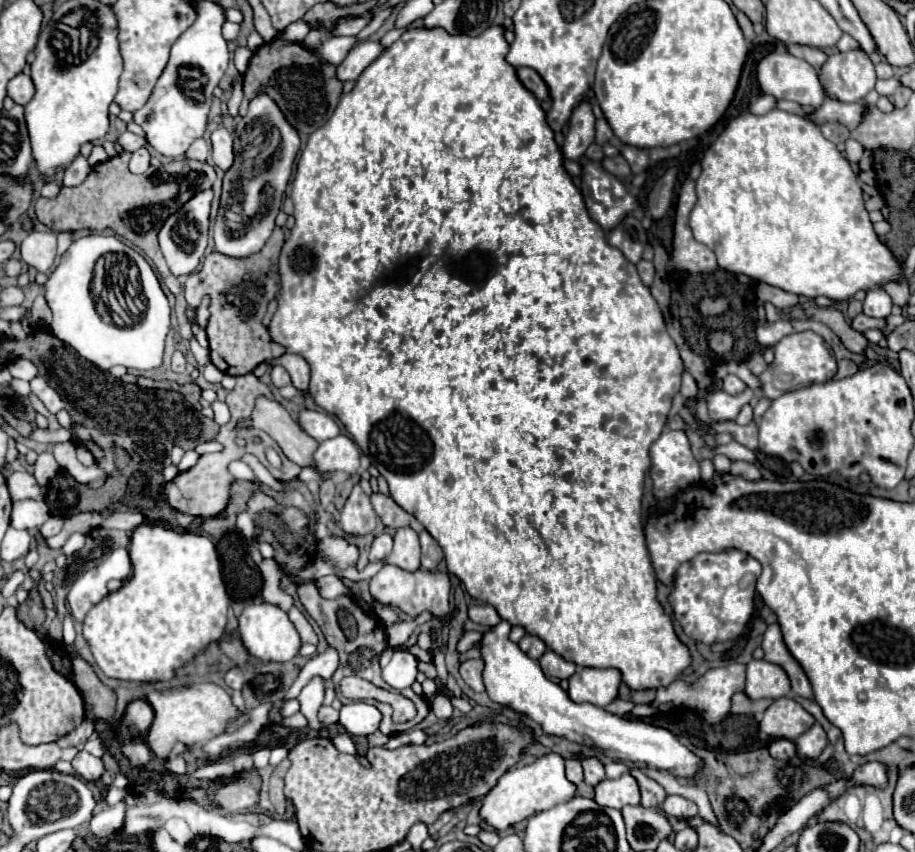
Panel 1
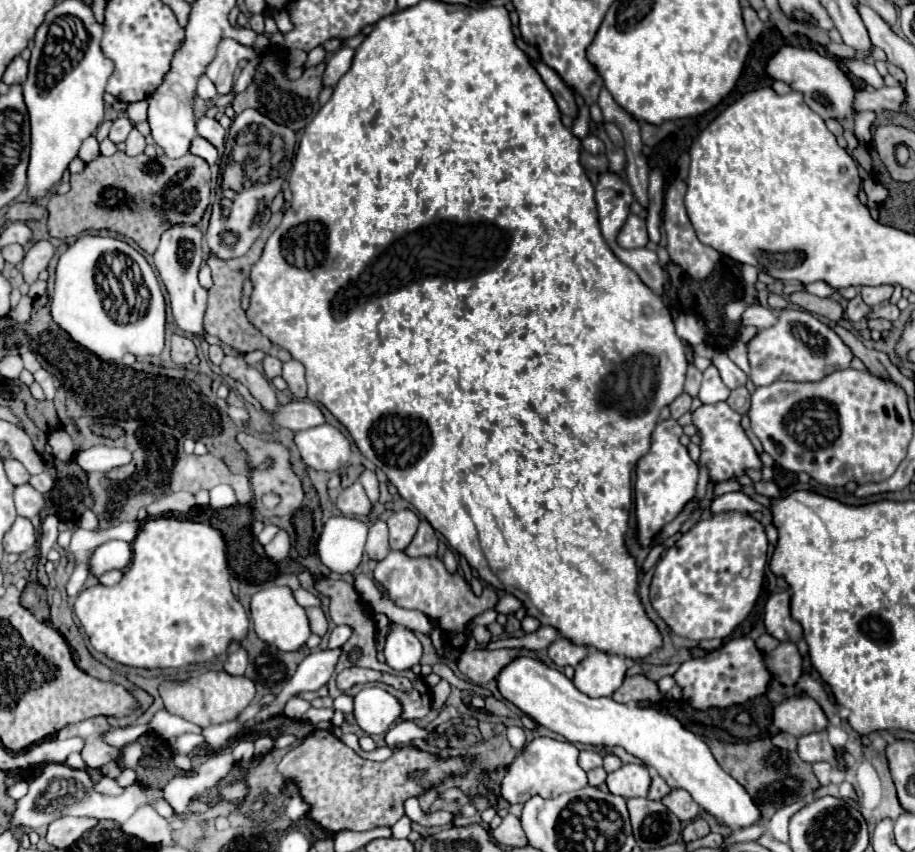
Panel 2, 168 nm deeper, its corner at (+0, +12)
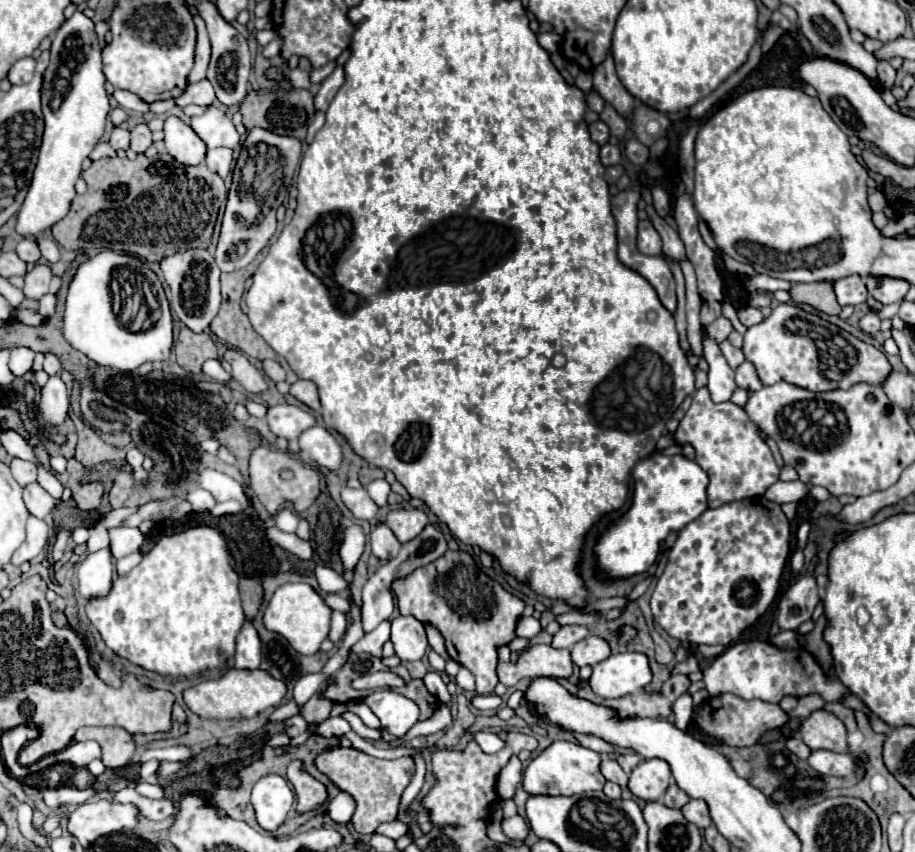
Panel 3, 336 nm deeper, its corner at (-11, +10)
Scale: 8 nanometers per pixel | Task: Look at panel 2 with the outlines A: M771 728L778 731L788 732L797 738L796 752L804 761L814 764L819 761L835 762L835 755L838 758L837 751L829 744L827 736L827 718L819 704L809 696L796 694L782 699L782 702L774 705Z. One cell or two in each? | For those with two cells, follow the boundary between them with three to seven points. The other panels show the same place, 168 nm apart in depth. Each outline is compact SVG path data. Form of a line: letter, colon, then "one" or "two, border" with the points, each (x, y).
A: two, border (825, 729), (807, 732), (797, 739)

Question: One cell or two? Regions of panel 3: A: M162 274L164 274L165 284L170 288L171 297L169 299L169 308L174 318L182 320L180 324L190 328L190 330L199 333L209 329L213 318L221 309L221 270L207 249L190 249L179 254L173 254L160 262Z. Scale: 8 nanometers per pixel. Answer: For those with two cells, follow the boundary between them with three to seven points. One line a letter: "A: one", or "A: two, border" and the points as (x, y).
A: one

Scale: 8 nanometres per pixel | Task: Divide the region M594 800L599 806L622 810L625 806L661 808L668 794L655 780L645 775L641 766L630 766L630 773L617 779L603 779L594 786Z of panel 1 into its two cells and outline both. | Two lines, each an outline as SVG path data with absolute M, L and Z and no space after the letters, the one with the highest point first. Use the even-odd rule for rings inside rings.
M630 766L630 774L632 774L637 783L639 783L641 803L643 808L661 808L668 794L655 780L645 775L641 766Z
M630 773L617 779L603 779L594 786L594 791L594 800L599 806L620 811L625 806L637 806L641 803L639 783Z

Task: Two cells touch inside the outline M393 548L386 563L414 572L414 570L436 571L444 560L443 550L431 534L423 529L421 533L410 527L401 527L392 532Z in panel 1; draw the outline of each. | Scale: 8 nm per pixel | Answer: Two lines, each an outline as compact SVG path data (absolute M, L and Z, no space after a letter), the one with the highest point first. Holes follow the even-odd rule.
M401 527L392 532L392 538L393 548L385 562L408 572L421 569L418 533L410 527Z
M423 529L421 533L418 533L420 538L420 548L421 548L421 569L436 571L438 564L444 560L443 550L437 544L437 541L431 537L431 534Z

